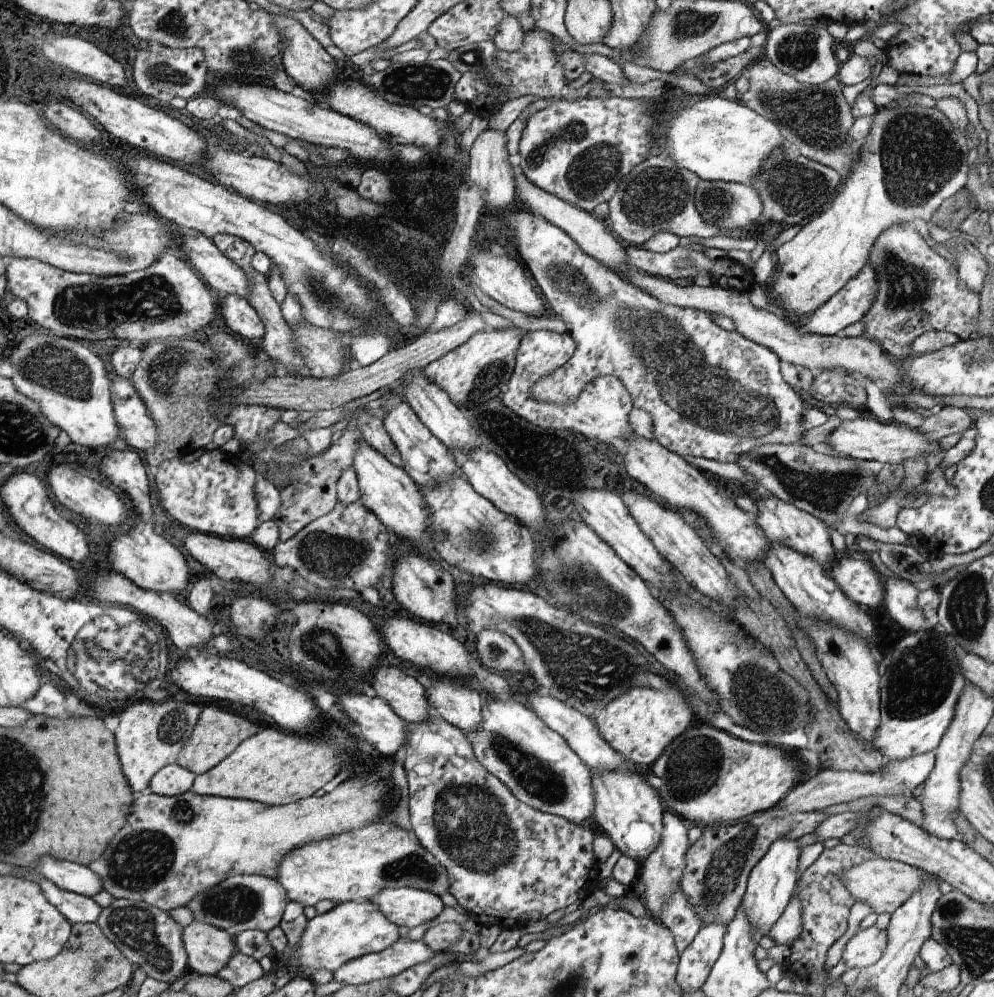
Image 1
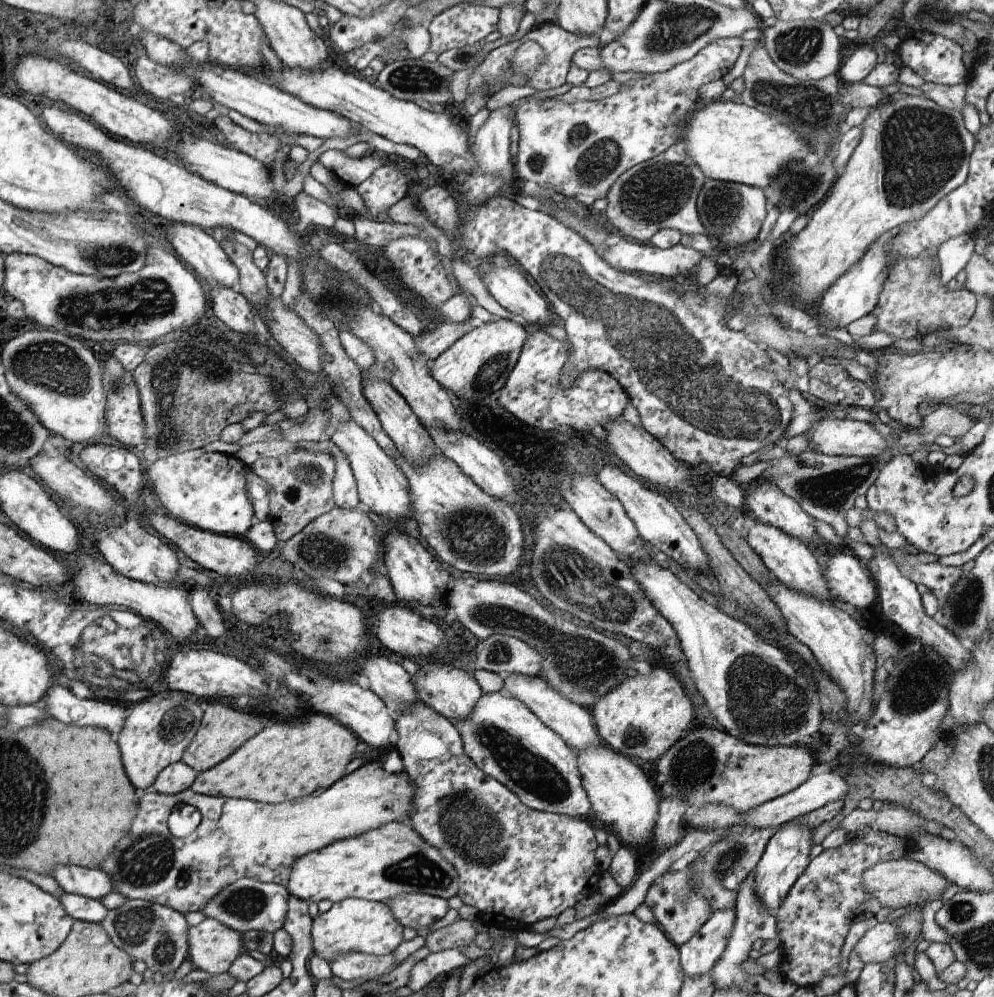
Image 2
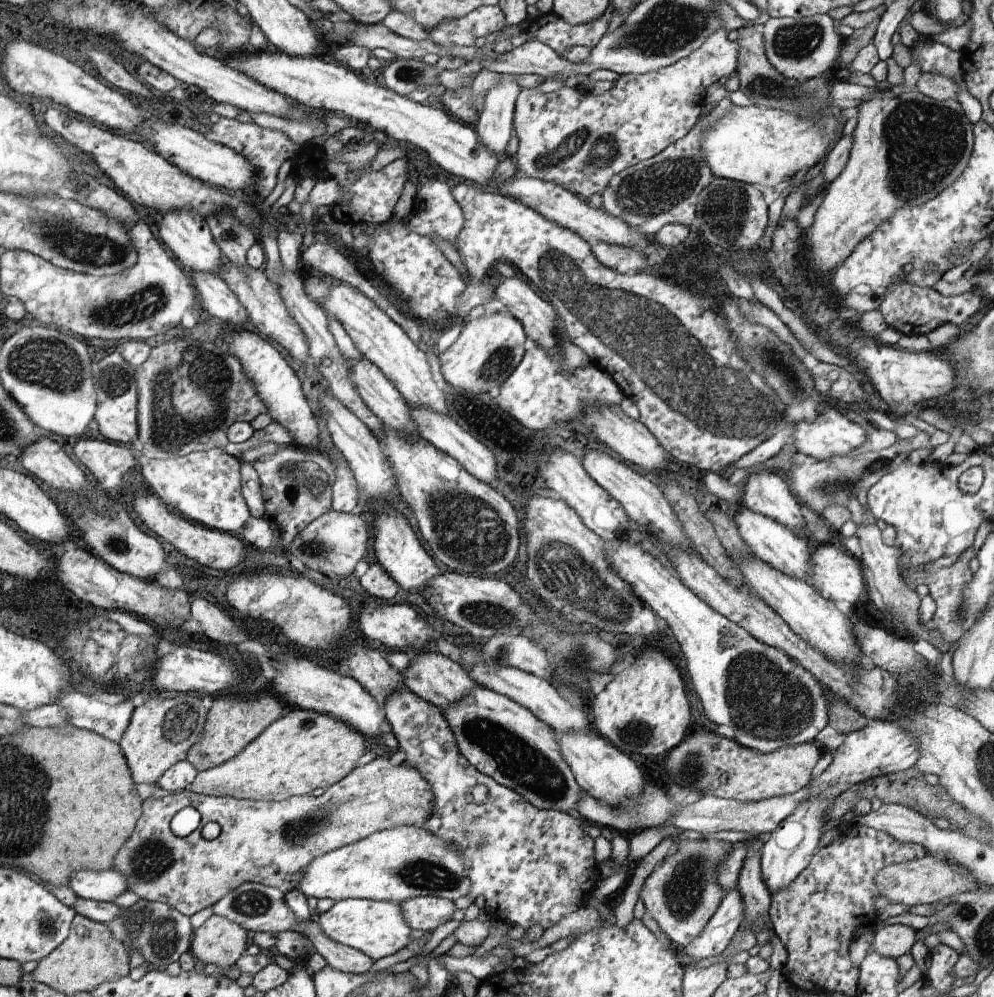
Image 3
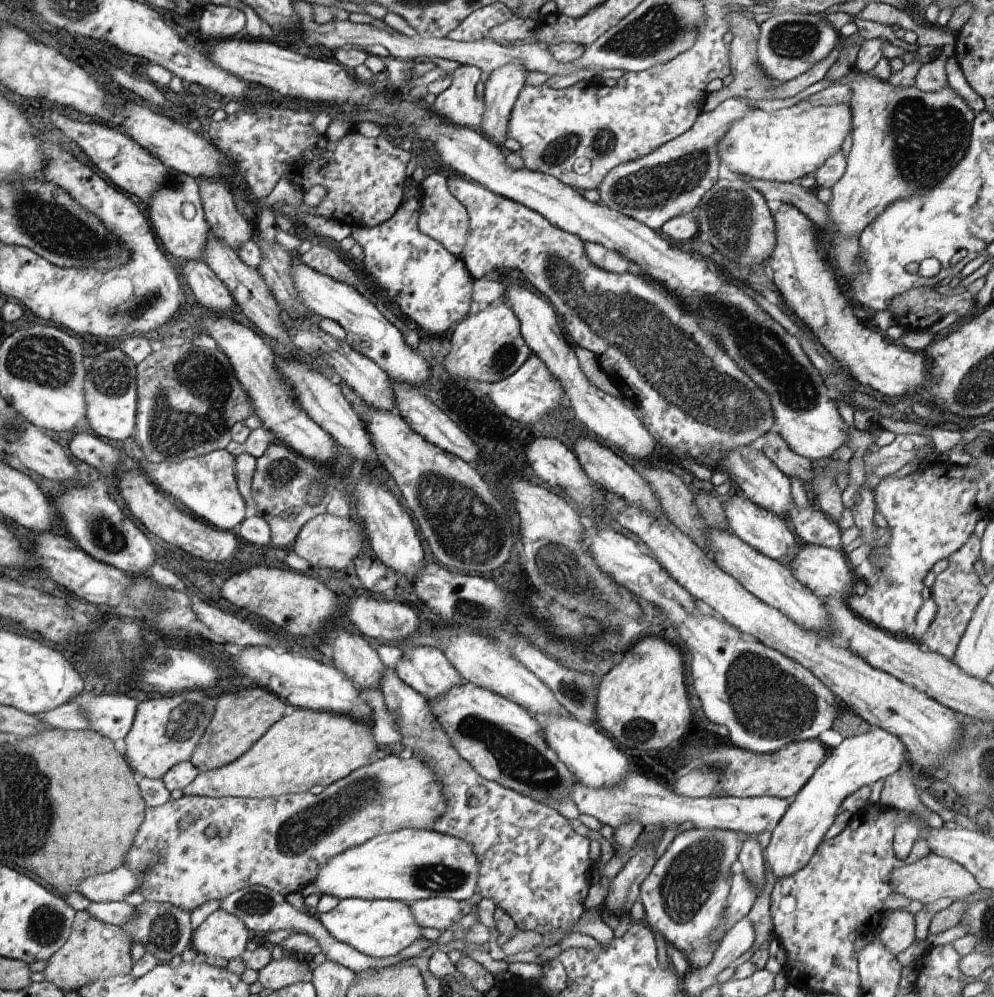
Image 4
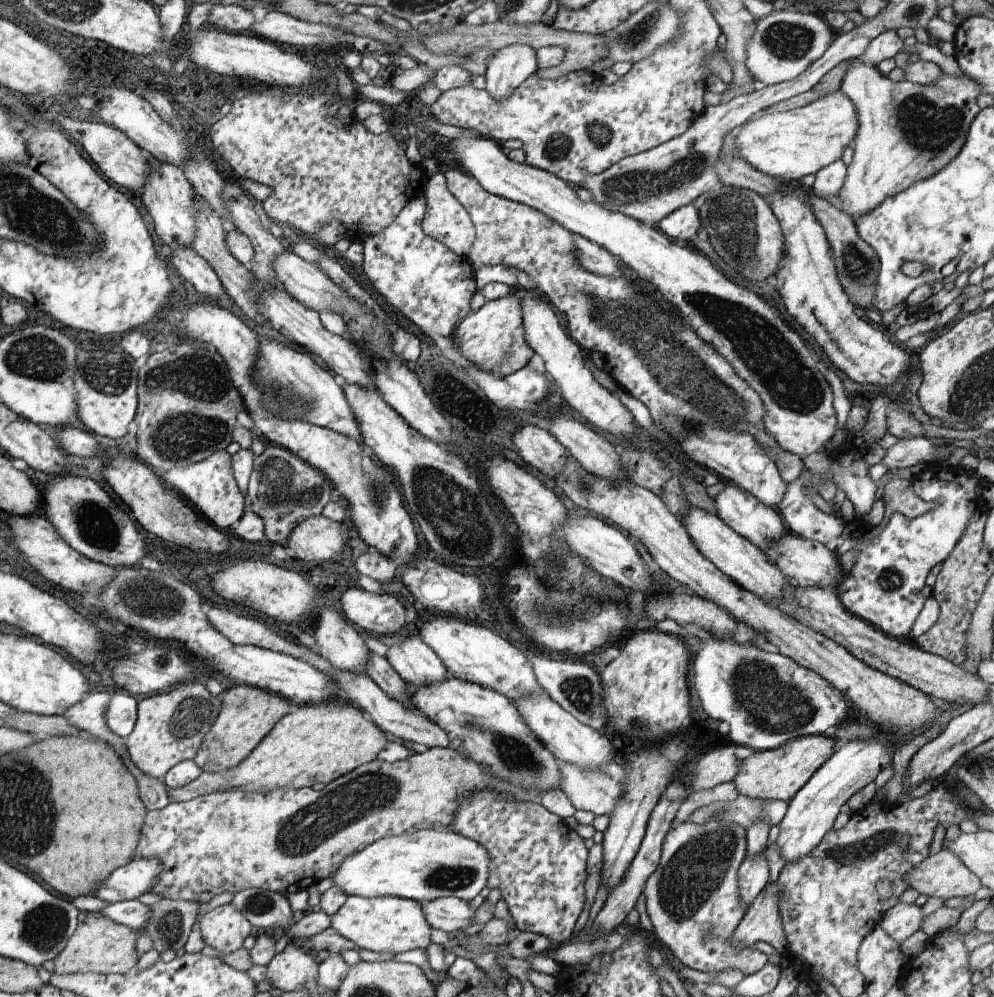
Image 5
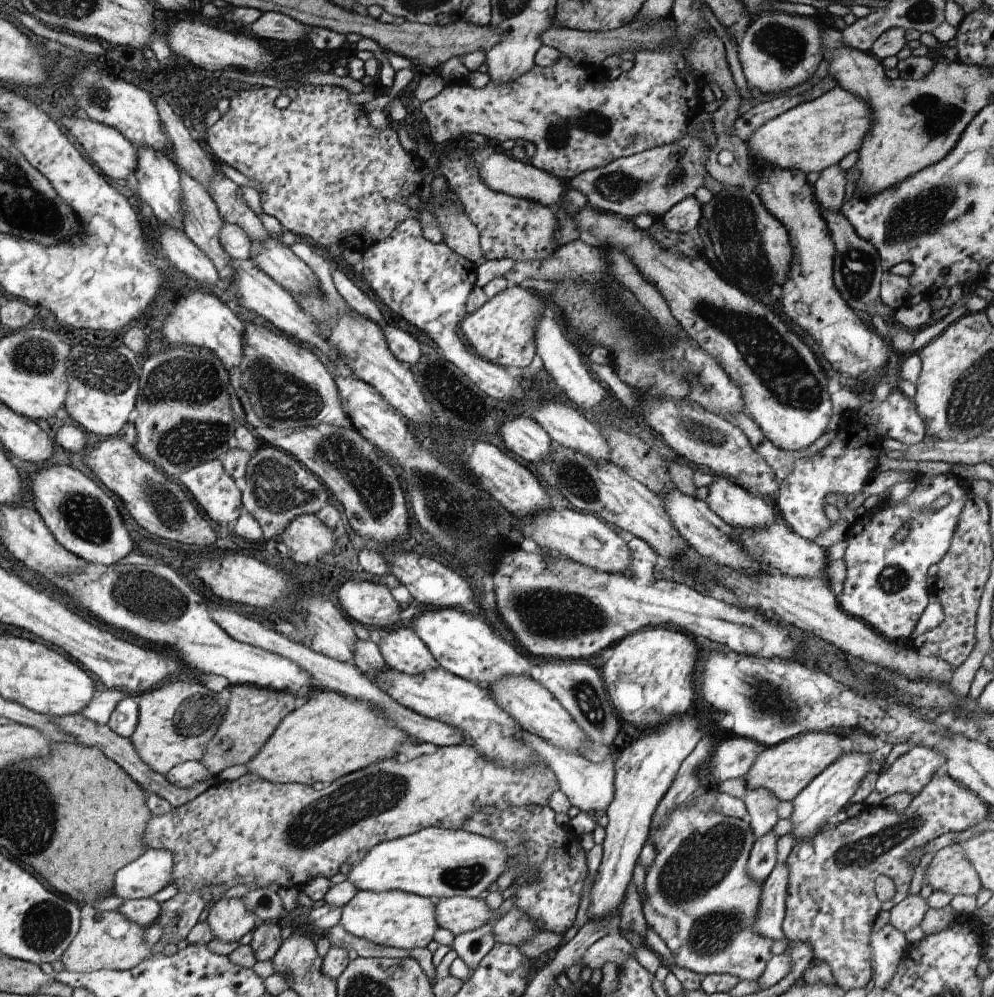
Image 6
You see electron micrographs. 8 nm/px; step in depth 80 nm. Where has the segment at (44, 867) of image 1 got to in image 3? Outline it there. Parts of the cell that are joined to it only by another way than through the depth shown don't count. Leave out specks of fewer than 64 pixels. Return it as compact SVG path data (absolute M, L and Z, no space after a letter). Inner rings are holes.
M116 869L79 871L70 876L71 881L68 886L82 899L112 902L129 888L127 876Z

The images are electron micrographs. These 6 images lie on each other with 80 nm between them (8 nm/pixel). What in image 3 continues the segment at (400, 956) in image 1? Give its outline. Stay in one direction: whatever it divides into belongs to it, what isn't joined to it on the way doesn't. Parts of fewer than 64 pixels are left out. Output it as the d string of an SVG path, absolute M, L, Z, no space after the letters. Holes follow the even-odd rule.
M310 922L309 935L315 950L325 958L328 965L336 970L359 975L370 971L375 962L374 958L354 947L332 940L322 930L319 922Z

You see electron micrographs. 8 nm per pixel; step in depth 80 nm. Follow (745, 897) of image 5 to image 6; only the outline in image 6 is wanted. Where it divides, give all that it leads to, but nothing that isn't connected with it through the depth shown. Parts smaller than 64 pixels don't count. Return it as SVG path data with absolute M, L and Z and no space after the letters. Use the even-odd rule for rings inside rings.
M774 829L754 841L748 859L749 873L761 883L770 874L776 864L776 842L780 837Z

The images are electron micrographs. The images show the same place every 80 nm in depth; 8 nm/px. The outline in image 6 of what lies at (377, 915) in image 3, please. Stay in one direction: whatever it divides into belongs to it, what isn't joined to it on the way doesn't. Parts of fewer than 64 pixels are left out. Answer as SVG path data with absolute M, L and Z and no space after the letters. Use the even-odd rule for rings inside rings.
M399 890L384 892L358 891L347 902L340 923L354 936L365 938L387 947L413 949L427 947L440 929L437 921L436 898L424 898Z

